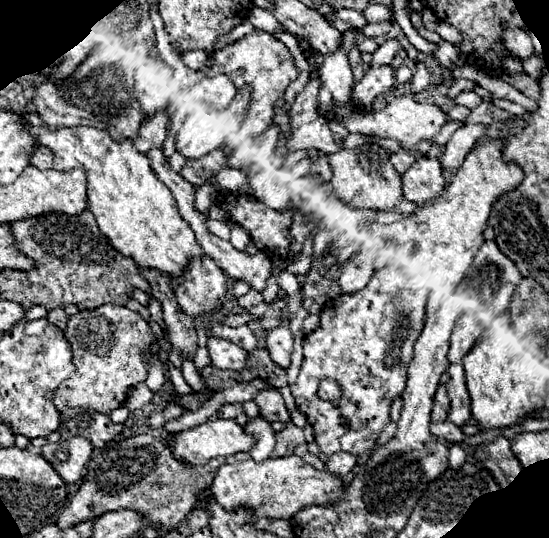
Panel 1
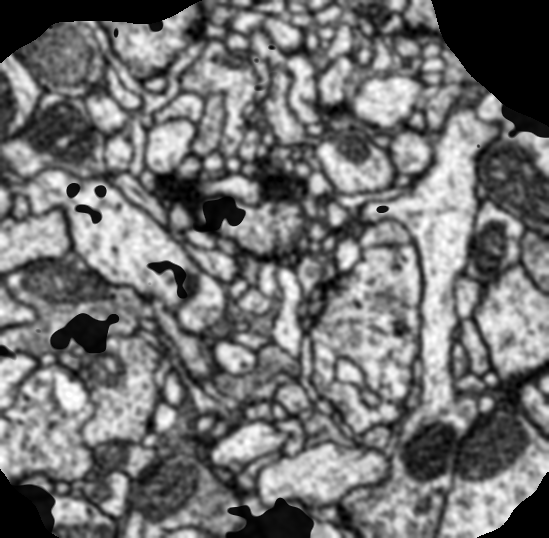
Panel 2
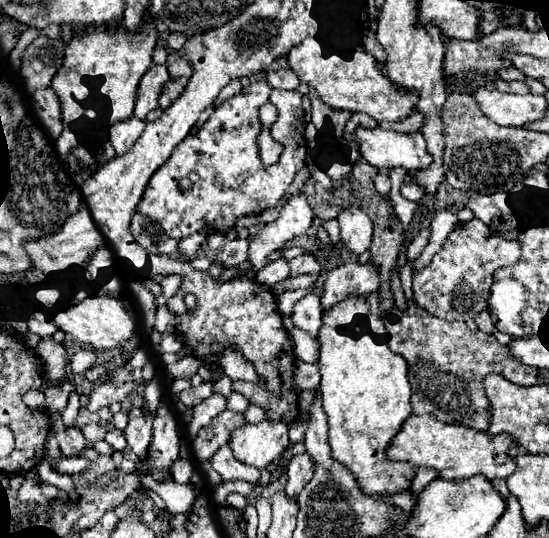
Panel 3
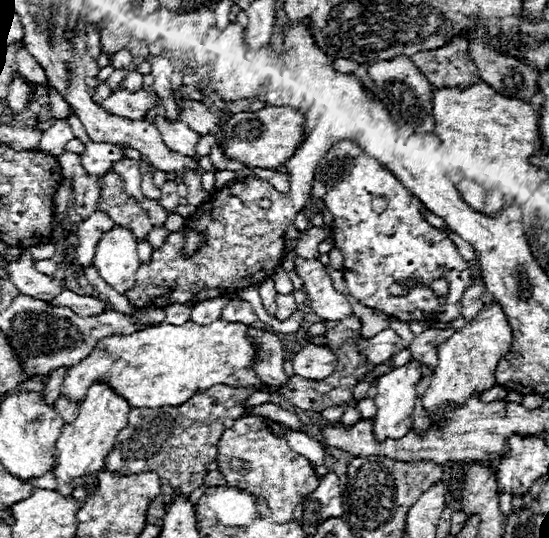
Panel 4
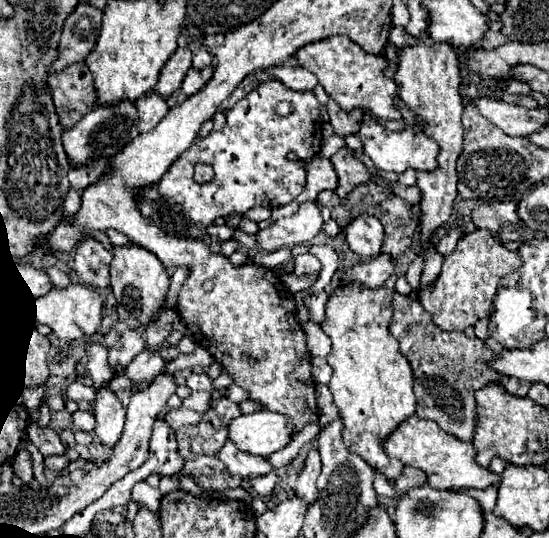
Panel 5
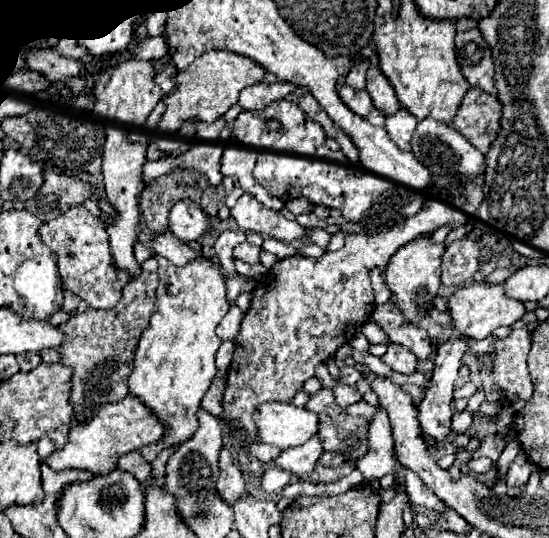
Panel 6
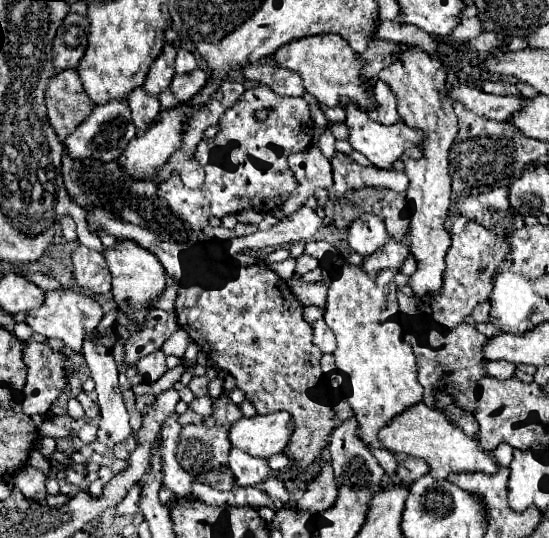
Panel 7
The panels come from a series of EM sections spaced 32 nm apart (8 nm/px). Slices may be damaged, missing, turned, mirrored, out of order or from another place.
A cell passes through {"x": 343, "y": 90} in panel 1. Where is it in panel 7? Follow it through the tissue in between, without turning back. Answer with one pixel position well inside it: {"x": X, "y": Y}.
{"x": 152, "y": 367}

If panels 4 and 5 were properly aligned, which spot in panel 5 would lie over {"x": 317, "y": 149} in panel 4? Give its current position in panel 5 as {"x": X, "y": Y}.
{"x": 152, "y": 235}

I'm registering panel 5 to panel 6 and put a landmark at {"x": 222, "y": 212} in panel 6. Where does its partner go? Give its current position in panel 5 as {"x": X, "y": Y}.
{"x": 332, "y": 225}

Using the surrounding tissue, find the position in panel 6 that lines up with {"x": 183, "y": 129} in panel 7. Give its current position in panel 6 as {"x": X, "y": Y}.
{"x": 360, "y": 144}

